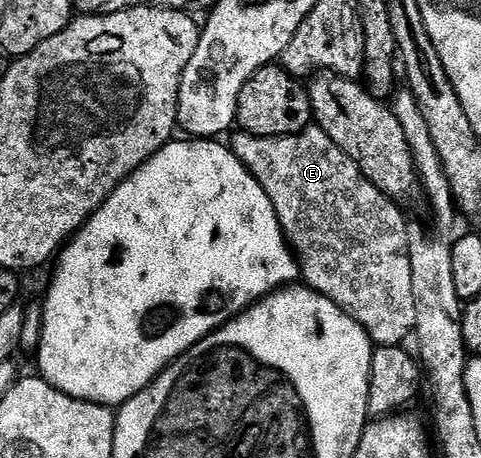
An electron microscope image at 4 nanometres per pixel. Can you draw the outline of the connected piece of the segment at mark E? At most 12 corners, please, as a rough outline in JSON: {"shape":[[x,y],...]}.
{"shape":[[318,126],[239,130],[306,287],[415,330],[409,227]]}

